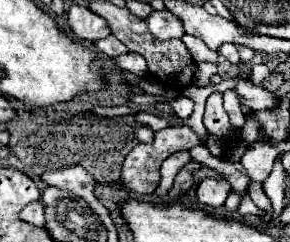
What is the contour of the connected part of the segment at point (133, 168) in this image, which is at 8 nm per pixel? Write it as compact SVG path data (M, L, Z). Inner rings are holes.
M167 127L167 129L161 129L161 131L155 131L155 139L153 143L147 143L147 145L137 145L125 159L125 165L123 165L123 175L121 175L121 181L125 187L119 189L119 195L121 197L143 197L147 193L153 193L159 185L159 167L161 163L177 153L177 151L183 151L183 149L191 149L195 145L203 143L203 139L191 129L191 127Z

